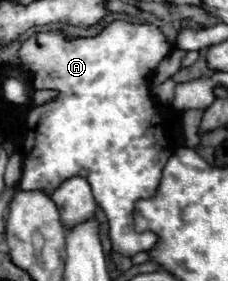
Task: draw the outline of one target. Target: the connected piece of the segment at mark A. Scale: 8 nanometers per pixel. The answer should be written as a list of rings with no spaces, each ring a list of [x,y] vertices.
[[[127,21],[109,23],[97,37],[65,41],[59,33],[41,31],[29,33],[21,43],[21,61],[35,75],[35,89],[55,89],[59,97],[35,107],[27,115],[27,137],[23,145],[25,165],[19,189],[41,189],[53,193],[65,179],[83,175],[99,207],[109,219],[109,239],[113,251],[123,257],[133,257],[139,251],[149,251],[157,237],[155,233],[137,233],[133,229],[133,209],[137,199],[149,199],[155,195],[161,179],[161,171],[169,159],[167,141],[163,137],[163,109],[149,93],[149,83],[155,67],[167,57],[171,47],[165,35],[155,25],[137,25]]]

